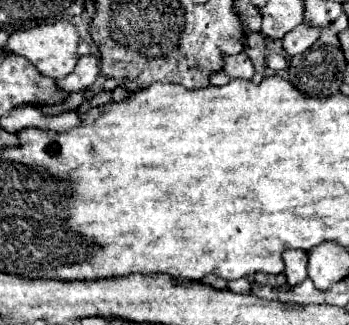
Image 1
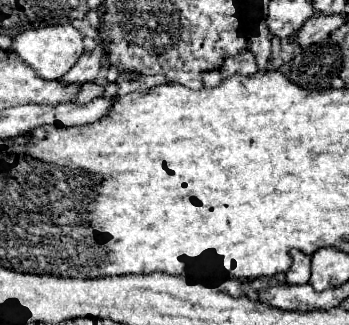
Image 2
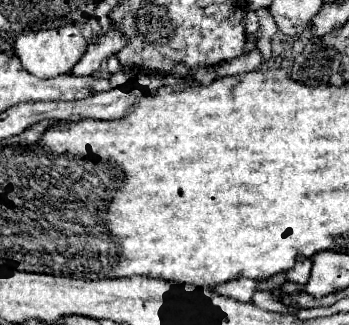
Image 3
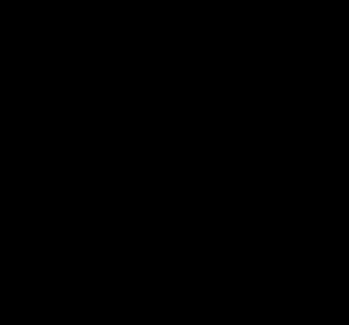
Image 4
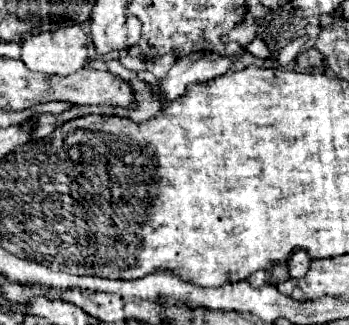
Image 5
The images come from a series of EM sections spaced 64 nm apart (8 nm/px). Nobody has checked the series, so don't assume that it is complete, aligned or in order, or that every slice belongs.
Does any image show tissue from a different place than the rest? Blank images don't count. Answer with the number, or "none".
none

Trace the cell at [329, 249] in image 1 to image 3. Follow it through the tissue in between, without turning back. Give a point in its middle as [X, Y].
[332, 273]

